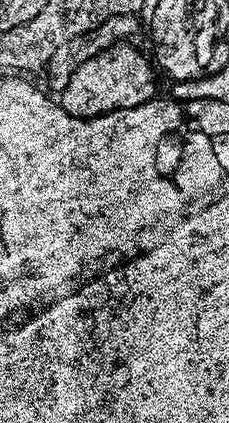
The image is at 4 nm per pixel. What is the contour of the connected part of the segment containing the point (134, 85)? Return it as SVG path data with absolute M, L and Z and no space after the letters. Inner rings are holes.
M121 41L99 52L70 77L64 91L58 94L60 107L70 116L97 118L115 110L134 108L157 97L156 74L153 63L131 41ZM153 70L153 71L152 71ZM156 73L156 74L155 74Z

